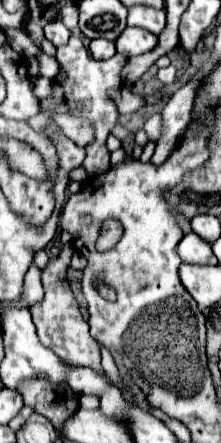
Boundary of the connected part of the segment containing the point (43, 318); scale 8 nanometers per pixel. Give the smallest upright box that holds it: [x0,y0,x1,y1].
[30,244,102,372]

